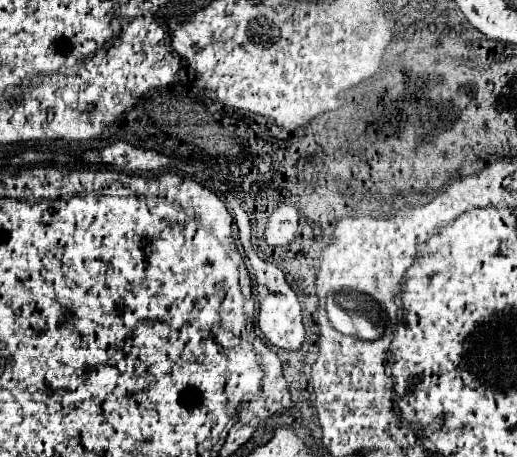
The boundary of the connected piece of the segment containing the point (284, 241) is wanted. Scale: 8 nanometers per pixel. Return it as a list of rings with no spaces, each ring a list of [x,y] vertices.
[[[281,204],[269,218],[267,230],[265,230],[265,240],[271,246],[287,246],[289,242],[295,240],[299,230],[299,214],[293,206]]]

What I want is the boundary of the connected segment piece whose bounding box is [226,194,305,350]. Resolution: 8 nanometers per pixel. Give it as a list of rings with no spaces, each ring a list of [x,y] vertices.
[[[228,194],[227,204],[228,208],[233,213],[235,218],[235,224],[239,226],[239,236],[241,236],[241,242],[243,242],[243,248],[247,252],[247,258],[253,266],[253,272],[255,272],[255,282],[257,282],[257,296],[259,296],[259,328],[263,332],[263,336],[277,348],[283,348],[283,350],[297,350],[305,338],[305,330],[303,330],[303,322],[301,322],[301,312],[299,312],[299,300],[297,300],[297,294],[293,292],[293,288],[287,284],[285,280],[285,274],[283,270],[279,270],[277,266],[273,264],[267,264],[263,262],[255,252],[253,252],[253,246],[251,246],[251,224],[249,224],[249,218],[247,214],[241,210],[239,202]]]

